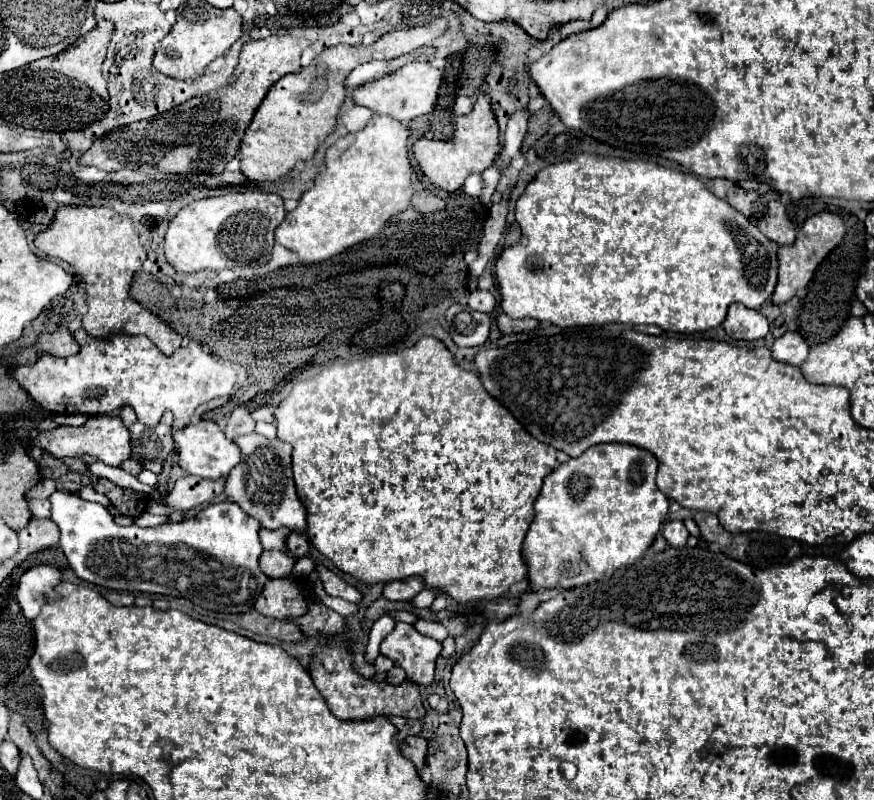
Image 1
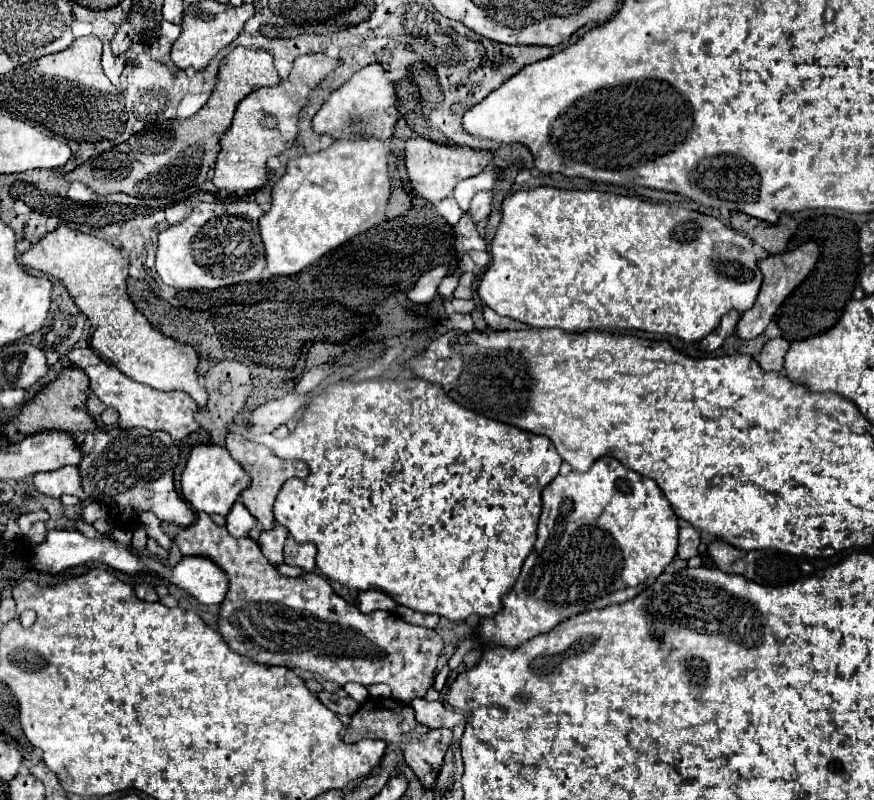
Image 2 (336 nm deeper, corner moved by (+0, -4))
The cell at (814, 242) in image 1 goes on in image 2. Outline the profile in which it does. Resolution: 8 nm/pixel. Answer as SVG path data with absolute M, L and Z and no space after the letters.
M806 242L806 244L802 244L800 248L796 248L792 252L774 254L774 256L768 256L766 260L760 260L758 268L764 272L764 282L762 282L762 288L760 288L760 294L758 294L754 306L750 310L742 312L742 316L738 320L738 326L736 326L738 338L752 340L752 338L760 336L766 330L766 326L770 324L770 320L776 314L778 306L784 302L784 298L812 272L816 260L818 260L818 244L816 242Z

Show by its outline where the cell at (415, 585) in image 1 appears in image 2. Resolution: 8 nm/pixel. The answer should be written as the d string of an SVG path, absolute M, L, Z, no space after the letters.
M364 590L364 592L358 592L356 596L356 608L362 610L364 614L370 614L374 610L392 612L396 608L396 602L392 602L392 598L380 590Z

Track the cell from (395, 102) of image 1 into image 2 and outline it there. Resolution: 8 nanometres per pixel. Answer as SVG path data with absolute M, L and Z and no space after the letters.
M368 64L352 74L340 88L336 88L322 108L312 118L312 130L316 134L328 134L334 140L348 138L378 138L388 140L394 134L394 124L400 118L396 112L394 84L386 78L380 64Z

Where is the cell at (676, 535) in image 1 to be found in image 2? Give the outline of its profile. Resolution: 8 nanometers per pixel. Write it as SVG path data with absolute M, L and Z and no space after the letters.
M680 528L680 544L678 544L678 558L690 560L698 554L698 544L700 544L700 534L696 528Z

